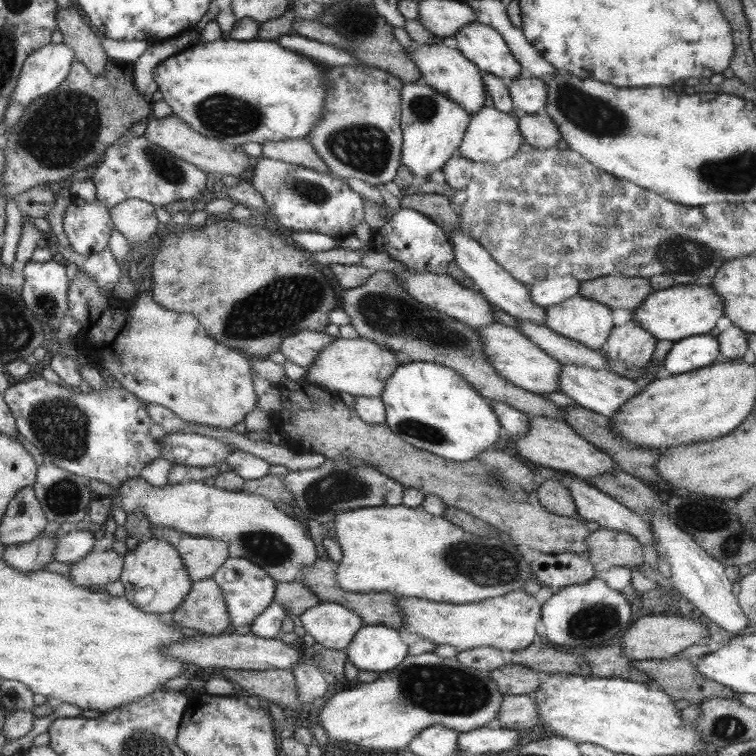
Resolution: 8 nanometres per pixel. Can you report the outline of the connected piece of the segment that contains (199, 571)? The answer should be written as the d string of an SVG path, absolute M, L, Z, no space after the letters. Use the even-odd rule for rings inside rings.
M169 527L151 528L155 538L176 547L187 568L191 582L209 577L227 560L228 543L188 535ZM155 530L155 532L153 532Z

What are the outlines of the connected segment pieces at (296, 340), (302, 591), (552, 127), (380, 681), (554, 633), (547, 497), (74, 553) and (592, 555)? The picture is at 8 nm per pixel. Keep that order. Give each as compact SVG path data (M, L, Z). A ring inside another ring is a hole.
M301 330L293 336L283 338L278 351L283 354L285 360L307 370L320 350L333 340L334 338L324 331Z
M300 580L276 582L273 601L285 609L287 616L290 614L300 616L305 610L320 603L319 597Z
M545 112L524 114L518 118L520 134L525 144L537 150L546 150L557 146L561 140L561 133L557 125L549 119Z
M423 652L417 654L417 656L408 656L396 667L396 669L389 670L388 672L379 674L379 678L368 683L357 683L354 688L346 689L340 692L333 692L333 696L329 699L328 703L325 703L322 710L317 714L317 722L325 730L328 740L335 743L345 742L351 747L361 748L367 751L379 752L385 750L385 748L405 748L409 744L416 734L419 734L421 730L427 729L428 726L441 725L449 727L451 730L460 733L468 733L469 730L481 728L484 725L492 724L495 721L503 696L500 694L500 689L496 682L493 682L489 677L487 671L474 670L473 668L467 668L462 666L459 662L456 662L455 658L439 658L433 652Z
M596 576L585 584L559 588L542 604L541 622L545 626L543 640L553 646L580 646L595 648L630 624L631 610L620 591L609 588Z
M554 479L543 481L536 493L539 495L540 505L546 511L562 517L575 516L575 506L569 496L569 490L567 487L561 486L559 481Z
M82 528L61 533L56 536L54 559L65 564L77 562L92 549L93 542L95 542L93 533Z
M599 527L589 532L586 543L586 556L595 572L611 567L632 569L645 566L641 543L625 531Z

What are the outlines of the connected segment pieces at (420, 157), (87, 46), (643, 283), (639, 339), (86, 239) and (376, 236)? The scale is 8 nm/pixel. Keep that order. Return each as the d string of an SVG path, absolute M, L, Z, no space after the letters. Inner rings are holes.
M404 83L400 90L400 126L404 142L400 149L400 165L407 168L413 177L423 179L441 172L453 150L460 146L471 118L463 106L427 84Z
M75 6L58 7L56 10L57 30L61 33L62 43L72 47L75 59L84 63L93 74L101 74L108 62L108 55L101 46L99 38L85 26L81 14Z
M607 275L581 281L578 296L593 299L609 308L636 309L652 294L648 278Z
M633 319L613 327L603 351L608 357L609 370L618 372L647 365L655 350L655 337L641 329Z
M70 196L70 204L63 213L63 233L75 253L80 255L97 254L107 247L107 240L111 230L114 229L111 222L111 214L104 203L99 200L85 202Z
M399 209L375 233L371 233L372 250L389 253L413 272L445 274L455 255L443 228L436 226L427 216L411 209Z

